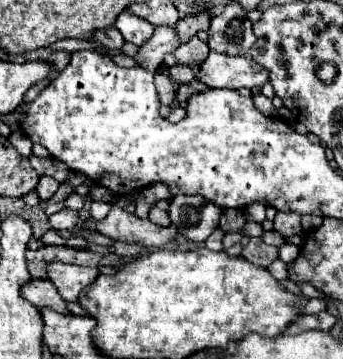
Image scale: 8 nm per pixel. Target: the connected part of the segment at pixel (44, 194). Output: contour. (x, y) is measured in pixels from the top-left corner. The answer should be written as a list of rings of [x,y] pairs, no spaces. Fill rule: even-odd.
[[[44,175],[44,177],[40,177],[40,183],[38,183],[38,187],[36,187],[36,193],[38,193],[38,197],[40,197],[42,201],[48,201],[48,199],[56,193],[58,185],[60,185],[60,183],[58,183],[54,177]]]

